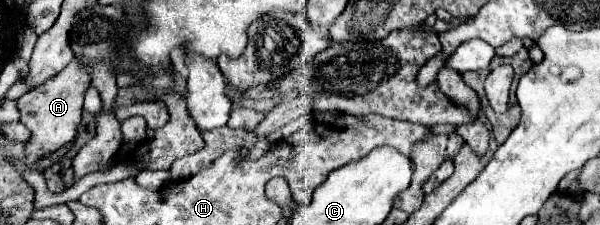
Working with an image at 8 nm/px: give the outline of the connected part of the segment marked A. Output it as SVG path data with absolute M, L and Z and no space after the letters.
M75 58L59 74L55 74L55 78L51 78L49 82L43 82L41 86L33 88L31 92L23 94L17 100L17 106L21 112L21 122L31 130L31 140L29 140L29 146L25 152L27 162L35 162L35 158L49 154L75 138L77 126L81 122L83 98L85 98L85 92L89 86L91 86L89 68L85 66L85 62L81 58Z

